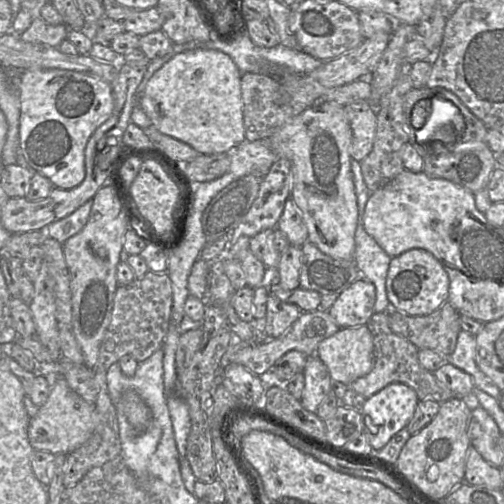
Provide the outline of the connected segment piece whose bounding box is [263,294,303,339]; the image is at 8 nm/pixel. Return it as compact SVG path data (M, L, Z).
M270 294L266 305L263 333L270 339L280 337L303 313L297 305L280 301Z

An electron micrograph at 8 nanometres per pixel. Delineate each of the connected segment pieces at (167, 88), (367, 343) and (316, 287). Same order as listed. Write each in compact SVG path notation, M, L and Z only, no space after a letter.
M210 49L180 52L142 87L137 106L162 134L184 142L201 155L227 152L245 140L242 72L227 54Z
M366 325L341 328L319 343L315 355L326 365L333 381L348 385L373 367L372 334Z
M306 241L302 245L299 287L321 295L317 310L328 311L336 298L361 278L354 259L335 259Z

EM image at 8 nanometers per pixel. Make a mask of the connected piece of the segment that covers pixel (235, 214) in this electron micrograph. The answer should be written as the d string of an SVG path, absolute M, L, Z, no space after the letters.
M245 175L230 182L209 202L201 216L201 224L208 242L214 242L243 220L257 198L262 177Z

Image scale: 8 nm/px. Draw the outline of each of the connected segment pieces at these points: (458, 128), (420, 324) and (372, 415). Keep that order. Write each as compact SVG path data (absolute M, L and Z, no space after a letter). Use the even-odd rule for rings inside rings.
M432 98L426 101L426 120L423 126L416 131L415 141L431 142L432 139L435 139L435 141L442 140L438 133L442 128L447 130L449 124L454 124L454 132L458 134L465 131L464 118L454 103L442 98Z
M449 303L426 316L409 316L393 311L392 331L414 344L419 350L432 350L444 357L453 353L461 330L461 314Z
M391 383L365 400L361 407L363 434L374 450L383 448L394 434L406 427L413 417L418 402L416 392L402 383Z

